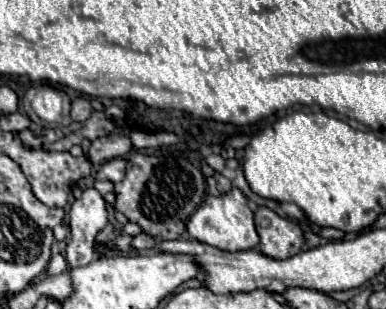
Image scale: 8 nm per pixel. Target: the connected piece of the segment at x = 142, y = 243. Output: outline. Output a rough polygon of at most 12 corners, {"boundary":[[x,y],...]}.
{"boundary":[[148,233],[134,237],[130,245],[138,249],[150,249],[156,245],[156,237]]}

